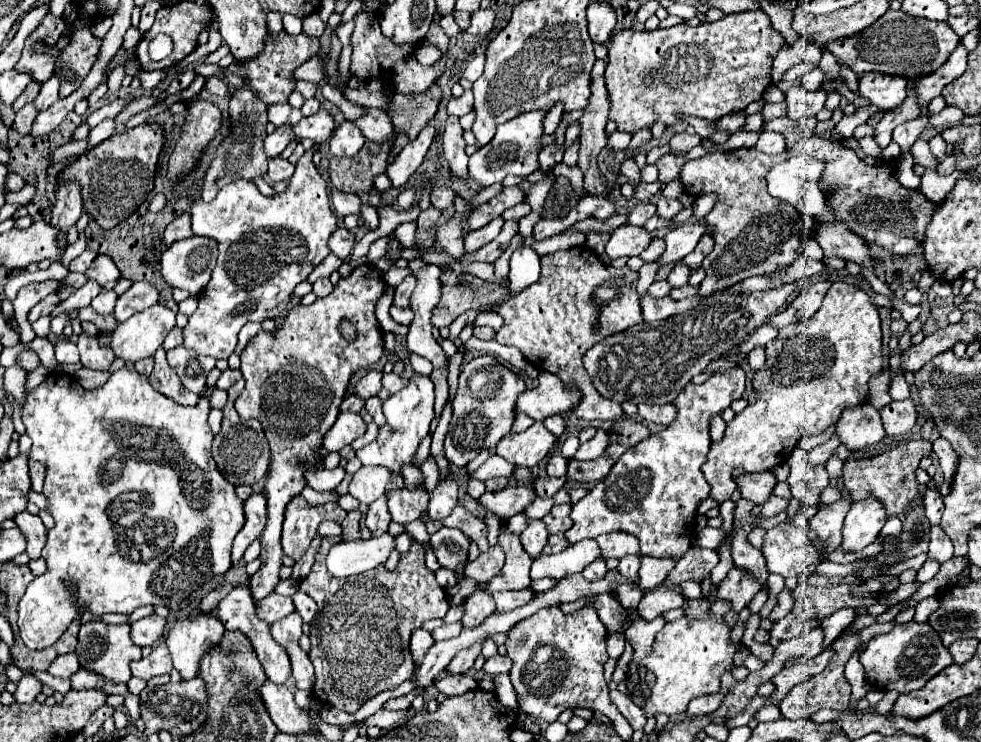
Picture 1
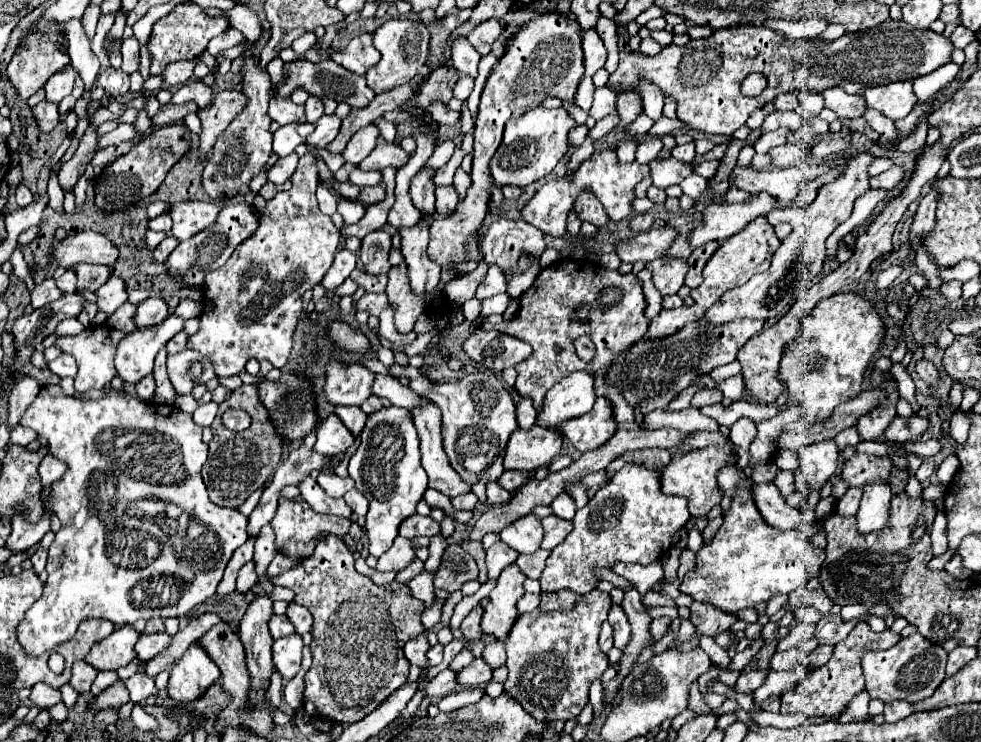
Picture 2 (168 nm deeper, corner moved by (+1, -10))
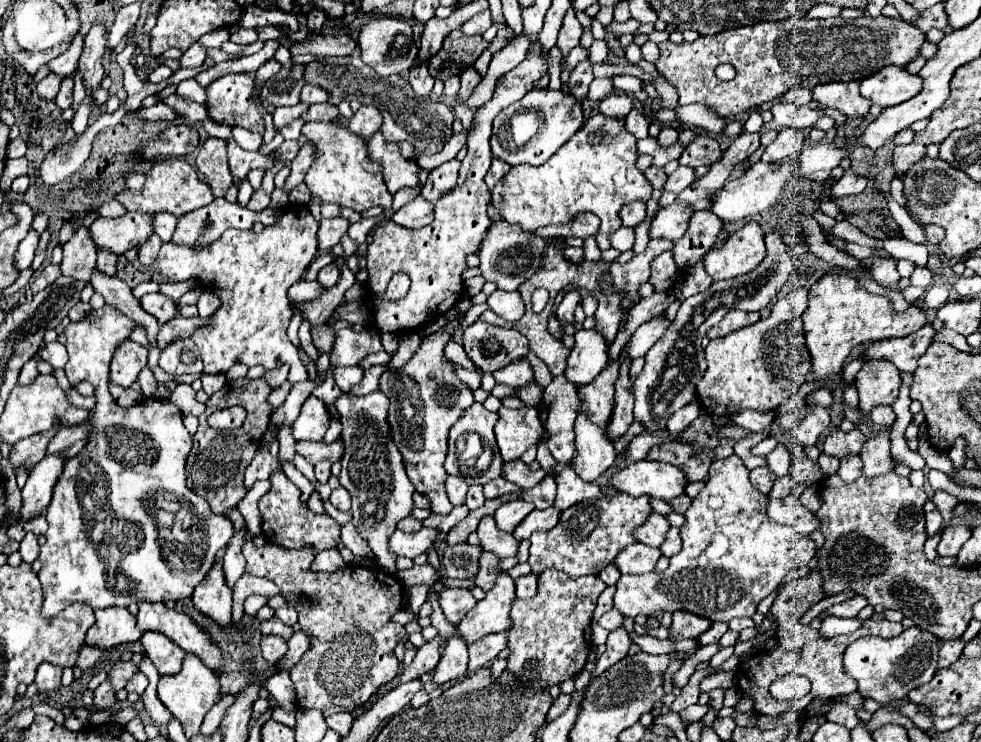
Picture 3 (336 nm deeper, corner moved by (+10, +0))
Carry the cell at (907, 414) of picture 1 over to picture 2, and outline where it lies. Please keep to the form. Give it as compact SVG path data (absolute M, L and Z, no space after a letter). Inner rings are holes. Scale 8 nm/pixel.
M896 415L890 425L886 427L884 435L890 443L904 443L904 441L910 441L910 439L916 439L918 435L922 435L928 427L928 419L926 417L920 417L920 415L910 415L910 417L900 417Z

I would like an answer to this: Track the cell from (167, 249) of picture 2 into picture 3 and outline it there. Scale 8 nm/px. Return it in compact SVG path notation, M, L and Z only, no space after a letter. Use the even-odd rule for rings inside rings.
M153 235L145 245L141 245L139 249L139 263L141 265L151 265L155 259L157 259L157 253L161 249L161 239L157 235Z

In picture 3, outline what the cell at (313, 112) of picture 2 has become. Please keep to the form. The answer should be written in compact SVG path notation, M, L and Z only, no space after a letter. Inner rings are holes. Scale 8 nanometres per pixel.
M305 85L303 91L301 91L301 101L309 101L311 105L313 103L321 103L321 101L327 101L329 99L329 93L317 85Z

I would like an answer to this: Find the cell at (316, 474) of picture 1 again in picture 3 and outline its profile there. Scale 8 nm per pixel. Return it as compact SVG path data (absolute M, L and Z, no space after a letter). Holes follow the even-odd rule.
M245 529L235 533L229 541L229 549L223 559L223 573L225 573L225 583L229 589L235 587L237 579L245 573L245 559L241 557L241 541L245 541Z

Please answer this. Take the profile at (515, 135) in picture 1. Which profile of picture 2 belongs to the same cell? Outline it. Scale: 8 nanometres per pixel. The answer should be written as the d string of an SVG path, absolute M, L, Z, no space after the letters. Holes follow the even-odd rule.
M546 107L530 109L522 117L506 123L504 139L490 161L490 175L492 175L494 185L526 187L526 185L542 179L544 175L548 175L556 167L556 163L564 157L564 153L568 151L566 135L572 127L574 127L574 121L566 113L566 109L546 109ZM530 143L536 145L534 157L528 157Z

